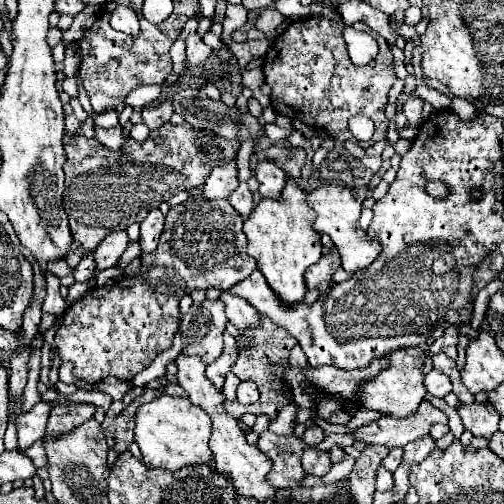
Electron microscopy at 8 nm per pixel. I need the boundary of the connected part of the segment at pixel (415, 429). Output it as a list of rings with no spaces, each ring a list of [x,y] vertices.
[[[423,402],[415,414],[409,414],[407,418],[395,418],[395,416],[381,416],[379,420],[361,426],[353,432],[355,442],[365,444],[381,444],[387,448],[405,446],[417,438],[423,438],[429,434],[429,426],[433,422],[447,424],[447,416],[435,408],[429,402]]]

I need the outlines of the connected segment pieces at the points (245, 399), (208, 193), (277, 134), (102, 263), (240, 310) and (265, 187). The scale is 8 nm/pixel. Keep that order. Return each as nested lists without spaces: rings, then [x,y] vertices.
[[[241,382],[241,384],[239,384],[239,388],[237,388],[237,400],[239,400],[241,404],[257,402],[257,396],[259,396],[257,384],[253,384],[253,382]]]
[[[231,158],[225,166],[213,168],[211,174],[205,180],[205,190],[203,196],[209,200],[219,200],[219,198],[229,198],[229,194],[239,186],[237,180],[237,160]]]
[[[275,123],[269,124],[269,126],[265,127],[266,135],[271,140],[271,143],[274,144],[276,141],[281,139],[286,139],[290,136],[293,128],[284,129],[277,126]]]
[[[111,232],[107,234],[99,246],[95,248],[95,272],[101,272],[101,270],[107,270],[111,266],[115,266],[121,258],[121,254],[125,252],[127,248],[127,234],[125,232]]]
[[[221,294],[219,300],[225,304],[227,318],[237,330],[257,328],[257,324],[259,324],[257,322],[257,310],[247,300],[243,300],[235,294]]]
[[[263,160],[257,166],[255,176],[257,176],[259,184],[261,184],[259,186],[261,198],[277,198],[277,196],[281,196],[281,190],[283,190],[283,186],[287,182],[287,176],[279,166],[275,166],[273,162]]]

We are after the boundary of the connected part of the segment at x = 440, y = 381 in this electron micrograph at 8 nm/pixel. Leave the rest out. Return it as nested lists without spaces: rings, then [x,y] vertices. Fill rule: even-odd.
[[[431,370],[427,376],[425,376],[425,388],[429,394],[433,396],[439,396],[439,398],[445,398],[449,392],[451,392],[451,382],[449,378],[439,372],[439,370]]]

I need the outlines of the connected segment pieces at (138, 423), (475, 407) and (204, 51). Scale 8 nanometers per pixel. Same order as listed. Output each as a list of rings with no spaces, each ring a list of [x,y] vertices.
[[[159,396],[153,402],[139,406],[135,414],[135,442],[141,448],[143,464],[149,468],[163,468],[175,472],[183,466],[201,466],[213,462],[213,452],[209,448],[211,424],[209,416],[187,398]]]
[[[463,404],[459,408],[459,416],[473,436],[489,440],[499,430],[499,412],[493,404]]]
[[[189,34],[185,38],[185,46],[187,46],[187,60],[189,60],[189,68],[195,68],[199,62],[205,62],[211,54],[211,48],[203,42],[203,38],[199,34]]]

